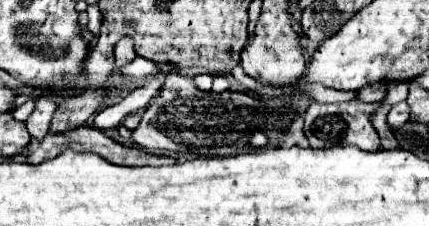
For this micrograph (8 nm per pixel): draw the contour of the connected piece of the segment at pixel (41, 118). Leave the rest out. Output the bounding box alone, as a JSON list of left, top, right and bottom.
[25,99,57,141]

